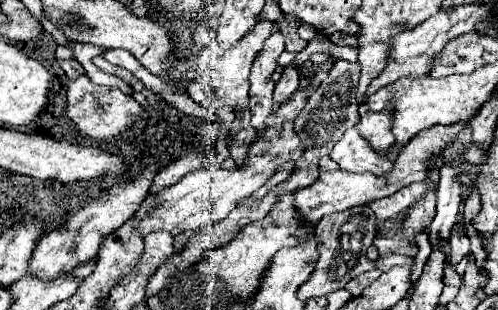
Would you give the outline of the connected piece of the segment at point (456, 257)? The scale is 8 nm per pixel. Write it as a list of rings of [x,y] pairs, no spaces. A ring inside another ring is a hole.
[[[453,230],[451,232],[451,254],[449,254],[449,260],[447,260],[447,266],[451,266],[453,270],[457,268],[459,260],[469,252],[469,238],[463,234],[463,230]]]

